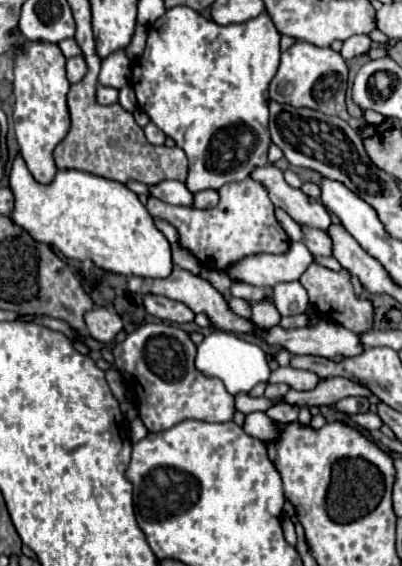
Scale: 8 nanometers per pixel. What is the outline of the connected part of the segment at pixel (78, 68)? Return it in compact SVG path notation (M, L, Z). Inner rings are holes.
M81 55L67 59L67 79L69 79L69 83L81 81L85 77L85 73L87 73L87 63Z

